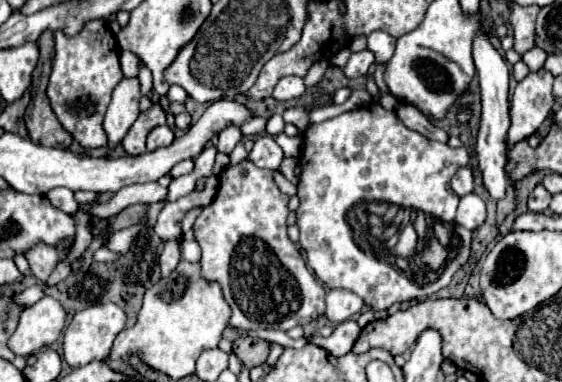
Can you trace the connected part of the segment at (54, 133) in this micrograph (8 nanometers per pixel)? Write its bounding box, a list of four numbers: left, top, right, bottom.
[24,32,72,148]

